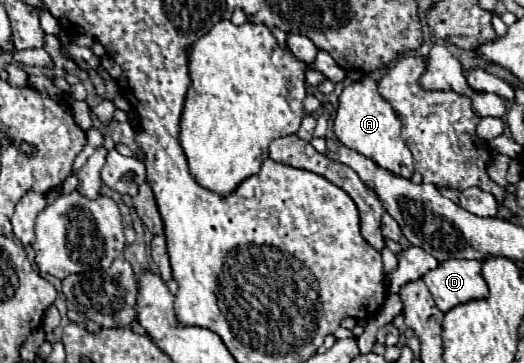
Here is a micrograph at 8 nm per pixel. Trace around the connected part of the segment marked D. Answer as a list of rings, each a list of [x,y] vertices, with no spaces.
[[[446,259],[422,279],[432,293],[436,307],[444,313],[460,303],[488,295],[488,285],[480,273],[480,261]]]

